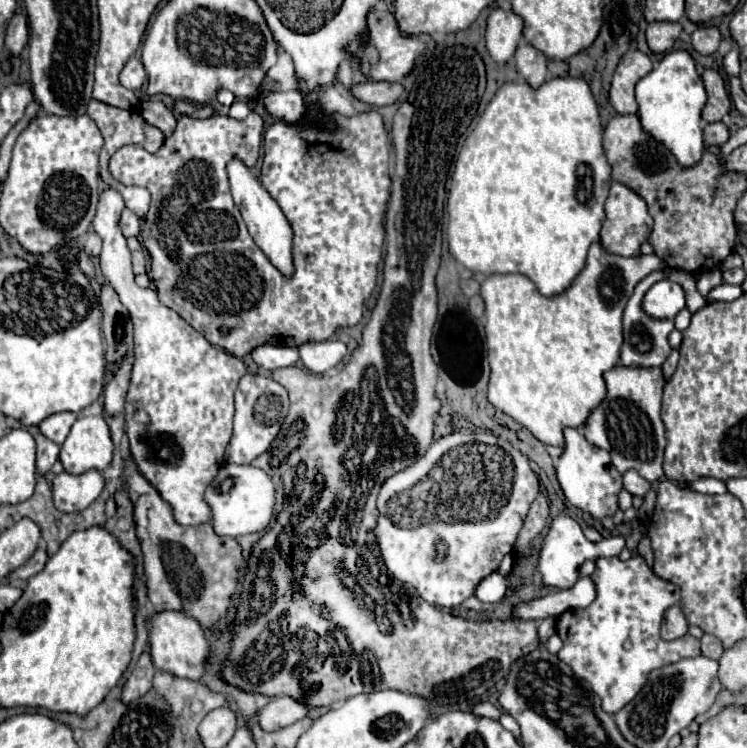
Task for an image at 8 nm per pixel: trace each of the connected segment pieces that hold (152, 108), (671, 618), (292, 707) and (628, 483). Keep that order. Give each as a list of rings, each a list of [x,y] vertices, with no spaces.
[[[146,101],[140,105],[140,115],[142,119],[160,129],[164,137],[170,137],[174,133],[174,127],[176,127],[176,117],[172,113],[172,109],[168,105],[164,105],[162,101]]]
[[[678,605],[670,607],[664,615],[664,621],[662,621],[662,629],[660,629],[662,639],[672,641],[672,639],[680,639],[686,633],[688,633],[688,623],[686,623],[682,609]]]
[[[282,695],[282,697],[272,699],[266,707],[262,707],[258,711],[258,725],[264,731],[276,731],[276,729],[282,729],[282,727],[292,725],[298,719],[306,717],[308,711],[310,709],[306,705]]]
[[[628,471],[628,473],[624,473],[624,489],[632,495],[644,497],[646,491],[650,489],[650,483],[644,477],[640,477],[636,471]]]

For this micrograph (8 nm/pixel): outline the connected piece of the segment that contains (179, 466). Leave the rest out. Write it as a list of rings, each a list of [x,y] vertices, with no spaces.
[[[104,189],[100,193],[98,211],[94,217],[94,231],[102,237],[100,267],[106,283],[118,293],[122,305],[130,311],[134,323],[134,365],[130,387],[126,395],[126,435],[130,439],[130,453],[140,469],[140,473],[150,481],[150,485],[160,493],[160,497],[172,507],[174,519],[180,525],[200,525],[210,521],[210,507],[204,501],[204,491],[216,477],[220,465],[224,463],[224,451],[232,435],[234,417],[234,391],[246,365],[214,347],[206,341],[202,333],[192,329],[176,311],[160,303],[154,289],[140,289],[132,273],[132,257],[126,245],[126,237],[120,231],[120,213],[124,209],[124,199],[114,189]]]

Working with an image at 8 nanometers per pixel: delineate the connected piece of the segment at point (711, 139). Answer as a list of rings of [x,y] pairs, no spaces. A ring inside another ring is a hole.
[[[708,123],[704,127],[704,141],[706,141],[706,145],[720,147],[720,145],[724,145],[728,141],[728,137],[730,137],[730,133],[728,133],[728,127],[724,123]]]

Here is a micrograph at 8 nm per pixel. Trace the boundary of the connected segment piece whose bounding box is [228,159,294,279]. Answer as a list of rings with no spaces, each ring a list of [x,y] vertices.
[[[232,159],[228,163],[228,177],[230,177],[230,187],[232,187],[234,203],[240,209],[242,219],[244,219],[244,223],[248,227],[248,233],[252,235],[254,243],[272,261],[272,265],[276,269],[280,269],[282,275],[286,275],[286,279],[290,279],[290,275],[294,275],[292,227],[290,227],[288,219],[284,217],[282,209],[278,207],[278,203],[274,203],[274,199],[270,197],[270,193],[260,185],[260,181],[254,177],[254,173],[242,161]]]

